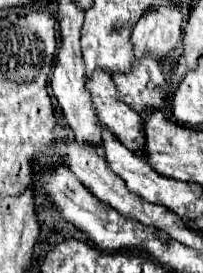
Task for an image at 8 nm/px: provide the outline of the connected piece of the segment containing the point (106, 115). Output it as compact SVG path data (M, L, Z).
M96 67L92 77L86 79L86 91L92 97L94 109L100 123L104 123L130 151L144 149L144 131L142 121L136 111L132 111L118 95L110 75Z

